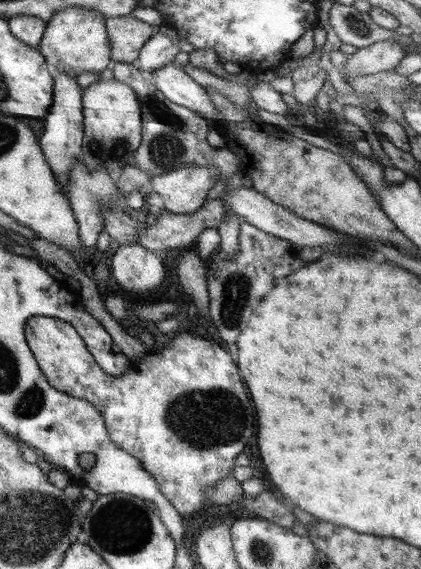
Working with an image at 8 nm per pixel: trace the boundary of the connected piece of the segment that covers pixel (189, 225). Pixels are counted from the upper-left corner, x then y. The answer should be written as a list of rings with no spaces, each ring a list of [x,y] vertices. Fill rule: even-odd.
[[[221,198],[210,199],[197,211],[188,214],[176,214],[163,208],[161,216],[155,224],[139,231],[137,243],[146,246],[147,249],[154,250],[155,253],[171,249],[191,248],[200,233],[203,233],[205,229],[211,229],[211,227],[217,229],[223,221],[225,221],[225,204]]]

